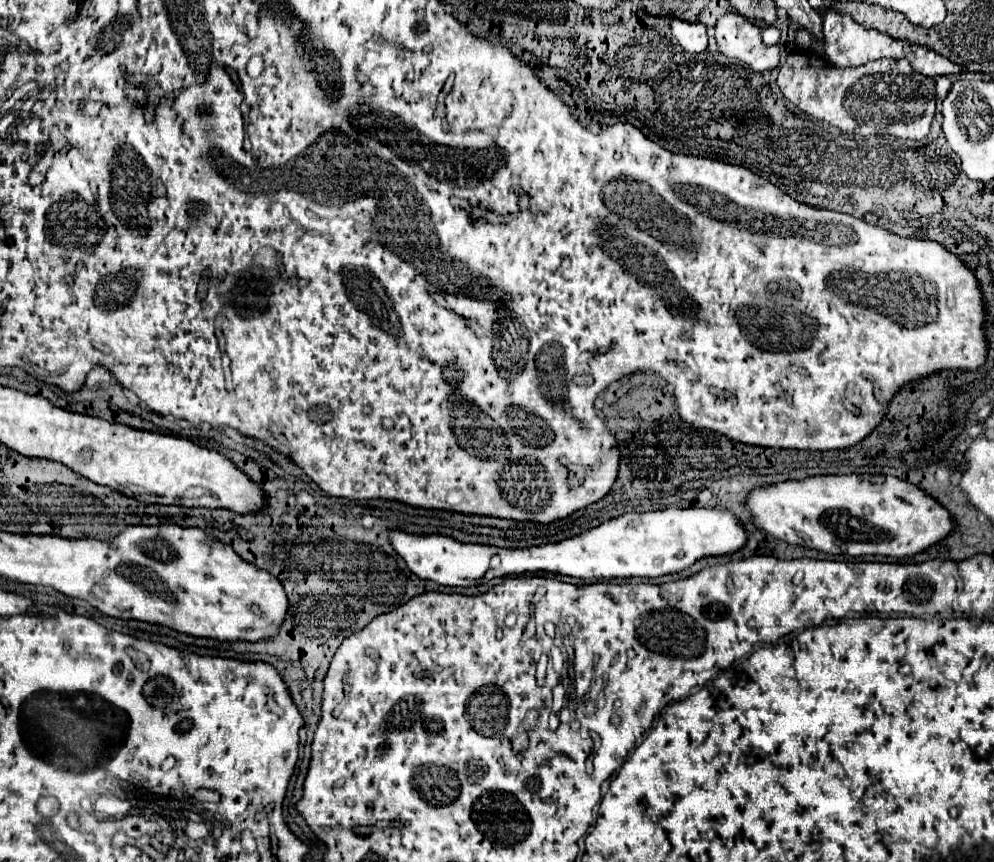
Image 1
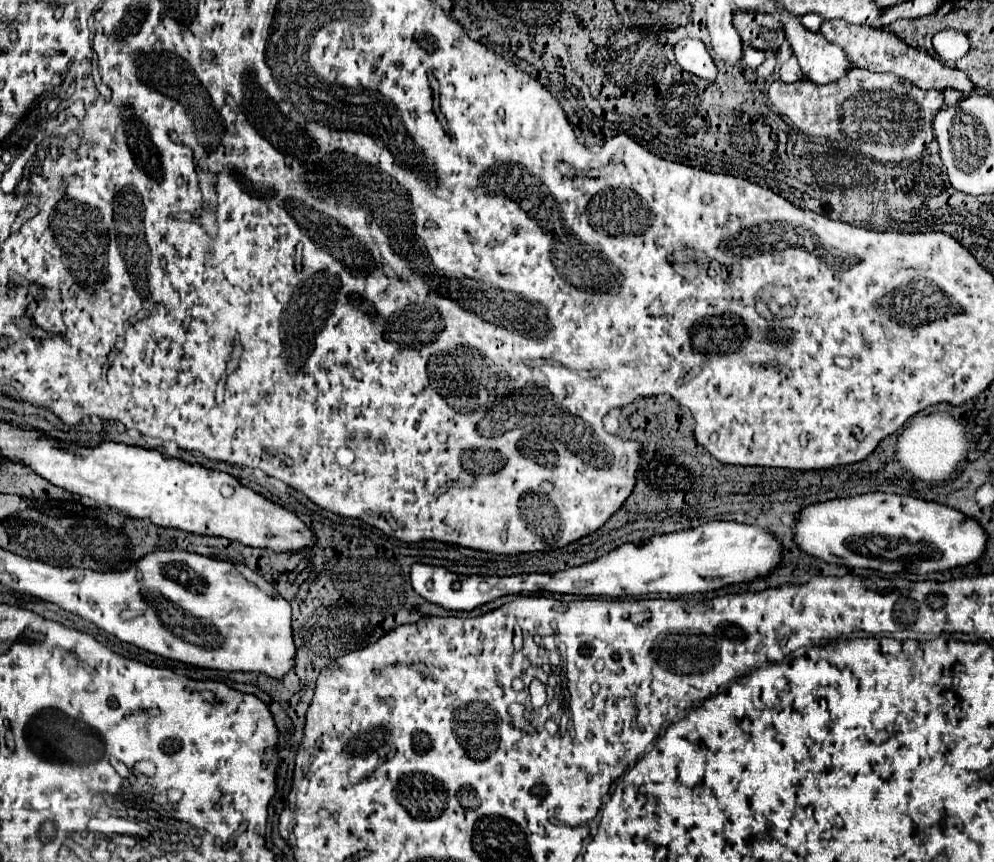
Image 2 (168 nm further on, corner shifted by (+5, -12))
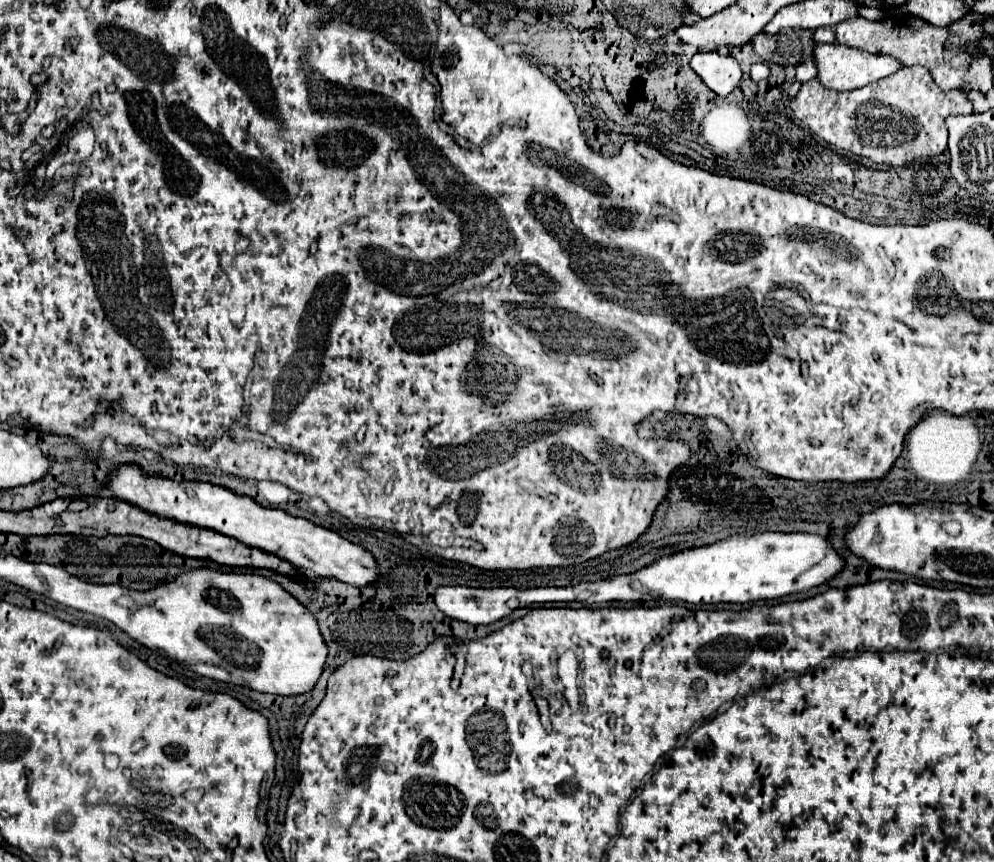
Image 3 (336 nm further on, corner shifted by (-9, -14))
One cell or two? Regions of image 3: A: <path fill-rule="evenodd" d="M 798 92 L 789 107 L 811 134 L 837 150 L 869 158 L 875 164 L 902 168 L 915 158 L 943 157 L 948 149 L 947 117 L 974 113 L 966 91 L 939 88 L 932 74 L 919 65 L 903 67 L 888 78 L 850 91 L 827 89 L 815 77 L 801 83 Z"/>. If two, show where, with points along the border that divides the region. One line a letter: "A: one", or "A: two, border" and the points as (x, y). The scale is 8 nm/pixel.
A: one

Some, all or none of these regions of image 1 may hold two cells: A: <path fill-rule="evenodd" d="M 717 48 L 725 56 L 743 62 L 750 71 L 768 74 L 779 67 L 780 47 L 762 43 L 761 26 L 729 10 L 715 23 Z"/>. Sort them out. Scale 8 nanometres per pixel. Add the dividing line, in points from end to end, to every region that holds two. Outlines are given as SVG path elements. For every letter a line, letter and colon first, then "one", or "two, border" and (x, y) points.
A: one

